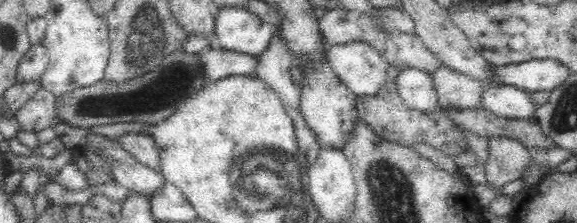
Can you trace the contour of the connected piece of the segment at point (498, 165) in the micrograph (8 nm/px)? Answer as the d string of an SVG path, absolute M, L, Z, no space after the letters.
M489 137L488 149L484 171L488 186L497 195L502 193L505 183L521 178L523 170L535 162L530 149L510 137Z

